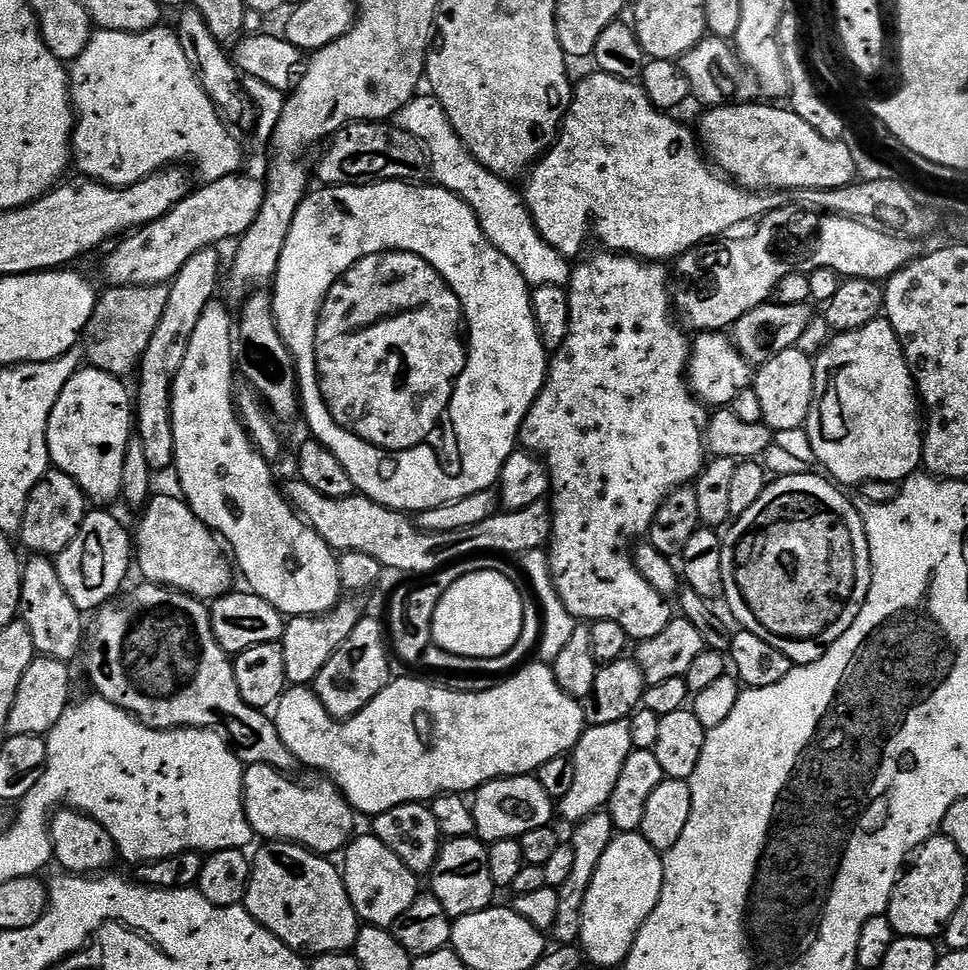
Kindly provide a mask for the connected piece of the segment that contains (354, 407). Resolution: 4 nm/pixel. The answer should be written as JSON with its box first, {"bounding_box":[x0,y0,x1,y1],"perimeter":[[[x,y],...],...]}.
{"bounding_box":[316,256,468,452],"perimeter":[[[381,256],[376,260],[362,258],[354,267],[337,280],[328,292],[324,304],[320,307],[320,321],[316,327],[316,369],[320,375],[319,395],[324,396],[327,415],[331,416],[335,427],[352,432],[360,440],[372,444],[375,448],[386,452],[405,452],[411,448],[421,447],[424,440],[445,419],[448,405],[456,389],[458,378],[468,361],[468,348],[460,345],[460,308],[456,308],[456,300],[452,300],[452,292],[436,280],[436,270],[428,262],[420,264],[420,260],[412,260],[412,256]]]}

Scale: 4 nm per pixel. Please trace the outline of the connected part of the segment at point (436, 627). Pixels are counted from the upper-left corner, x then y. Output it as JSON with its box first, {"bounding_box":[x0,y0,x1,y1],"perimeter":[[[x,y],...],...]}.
{"bounding_box":[432,566,524,660],"perimeter":[[[484,566],[480,572],[468,573],[453,582],[450,590],[442,594],[438,610],[434,610],[432,643],[444,652],[454,654],[460,660],[489,660],[504,655],[522,634],[524,625],[524,603],[520,593],[521,585],[495,567]]]}

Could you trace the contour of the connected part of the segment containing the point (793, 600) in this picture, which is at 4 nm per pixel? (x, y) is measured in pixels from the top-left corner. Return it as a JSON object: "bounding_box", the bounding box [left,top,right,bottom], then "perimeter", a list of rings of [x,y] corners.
{"bounding_box":[722,471,872,666],"perimeter":[[[808,471],[773,479],[753,505],[731,521],[722,536],[723,599],[728,600],[733,618],[743,631],[758,634],[762,642],[782,650],[796,666],[818,662],[824,651],[850,630],[866,602],[872,577],[861,509],[856,509],[831,479],[820,476]]]}

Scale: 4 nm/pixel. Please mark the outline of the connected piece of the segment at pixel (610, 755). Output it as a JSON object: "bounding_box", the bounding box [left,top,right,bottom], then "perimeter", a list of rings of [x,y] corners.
{"bounding_box":[558,719,633,822],"perimeter":[[[629,719],[606,722],[606,726],[585,727],[580,741],[570,753],[574,762],[574,783],[558,802],[559,815],[561,812],[571,822],[579,822],[607,809],[610,794],[614,794],[614,785],[622,775],[622,766],[633,751]]]}

